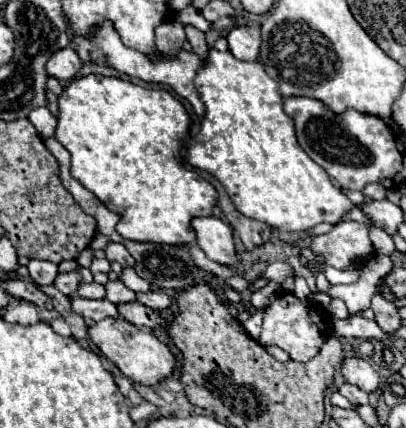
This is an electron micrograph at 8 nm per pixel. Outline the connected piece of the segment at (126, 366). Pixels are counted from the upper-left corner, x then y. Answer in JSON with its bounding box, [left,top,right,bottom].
[90,318,176,386]

